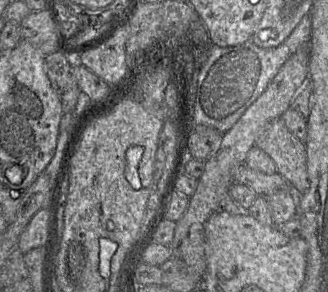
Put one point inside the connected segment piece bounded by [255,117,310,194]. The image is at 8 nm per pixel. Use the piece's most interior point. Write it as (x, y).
(289, 153)

